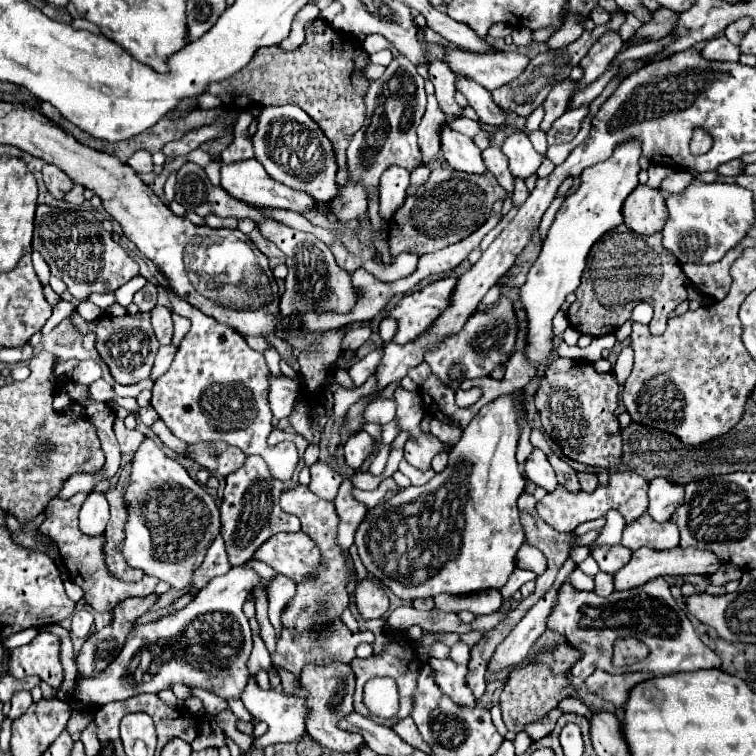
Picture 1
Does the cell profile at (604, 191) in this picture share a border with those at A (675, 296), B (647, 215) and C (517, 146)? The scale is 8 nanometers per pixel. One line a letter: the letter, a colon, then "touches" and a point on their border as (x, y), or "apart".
A: touches (588, 253)
B: touches (624, 203)
C: apart

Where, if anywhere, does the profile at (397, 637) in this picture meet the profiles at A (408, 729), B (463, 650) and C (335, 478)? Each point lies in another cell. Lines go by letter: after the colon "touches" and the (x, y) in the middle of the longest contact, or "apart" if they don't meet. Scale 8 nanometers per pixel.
A: touches (400, 719)
B: apart
C: apart

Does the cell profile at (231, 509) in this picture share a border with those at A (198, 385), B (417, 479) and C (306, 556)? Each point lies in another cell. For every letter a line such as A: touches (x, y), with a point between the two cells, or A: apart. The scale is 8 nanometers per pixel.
A: touches (270, 473)
B: apart
C: touches (272, 536)

